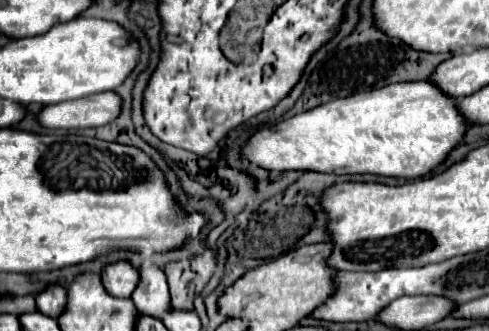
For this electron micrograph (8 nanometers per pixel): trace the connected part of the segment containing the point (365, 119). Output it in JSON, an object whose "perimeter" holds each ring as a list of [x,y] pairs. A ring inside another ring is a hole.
{"perimeter":[[[426,80],[402,82],[384,88],[376,88],[364,94],[340,98],[308,112],[296,114],[284,122],[252,134],[240,148],[242,160],[256,164],[264,170],[286,172],[322,172],[322,174],[376,174],[386,178],[420,178],[438,166],[446,154],[460,144],[460,138],[470,128],[456,110],[458,100],[450,100],[436,86]]]}

